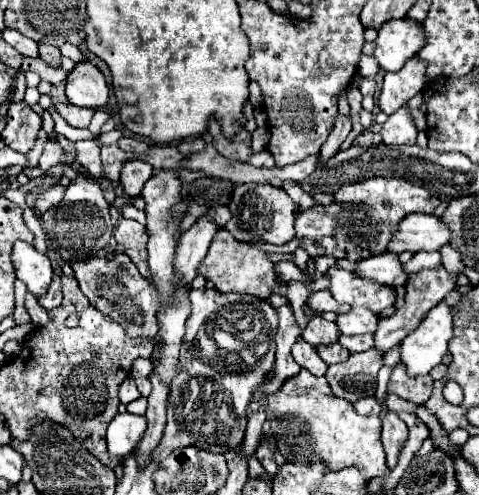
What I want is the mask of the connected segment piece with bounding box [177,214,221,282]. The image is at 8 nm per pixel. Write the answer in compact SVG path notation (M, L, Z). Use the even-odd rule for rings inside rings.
M205 214L205 216L199 216L187 232L183 232L181 246L177 248L177 270L185 274L187 282L191 282L197 276L197 266L205 258L211 246L211 240L215 238L219 228L221 226Z

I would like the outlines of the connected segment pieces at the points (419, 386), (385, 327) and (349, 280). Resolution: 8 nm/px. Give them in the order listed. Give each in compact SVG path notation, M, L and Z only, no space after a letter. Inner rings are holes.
M399 362L393 368L393 374L387 384L387 394L397 394L403 400L409 400L413 404L425 404L431 396L434 380L429 374L411 378L405 370L405 364Z
M443 266L433 268L433 270L421 270L421 272L417 272L417 274L411 274L409 280L407 280L407 284L405 284L407 294L405 294L403 306L397 308L397 312L395 312L393 316L389 316L389 318L379 318L377 330L373 332L373 340L375 340L373 348L375 348L379 354L387 354L387 352L393 350L395 346L399 346L399 344L405 340L405 336L407 336L413 328L419 326L421 318L425 318L425 314L427 314L433 306L437 306L437 302L441 302L441 300L455 288L455 278L457 278L457 276L455 276L455 274L449 274Z
M329 268L325 272L325 278L329 278L329 292L337 302L345 302L355 306L369 308L375 314L381 314L387 306L395 304L395 290L389 286L381 286L377 282L361 282L359 278L353 278L347 270Z

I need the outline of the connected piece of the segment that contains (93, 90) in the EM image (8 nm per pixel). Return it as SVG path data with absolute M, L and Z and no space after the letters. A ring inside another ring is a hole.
M75 64L67 76L67 100L81 108L101 108L107 104L109 88L101 70L93 64Z

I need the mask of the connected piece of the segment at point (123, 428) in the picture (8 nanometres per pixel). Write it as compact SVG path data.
M117 414L107 428L107 448L109 454L115 458L125 458L133 446L141 440L143 432L147 428L145 416L135 416L135 414Z

